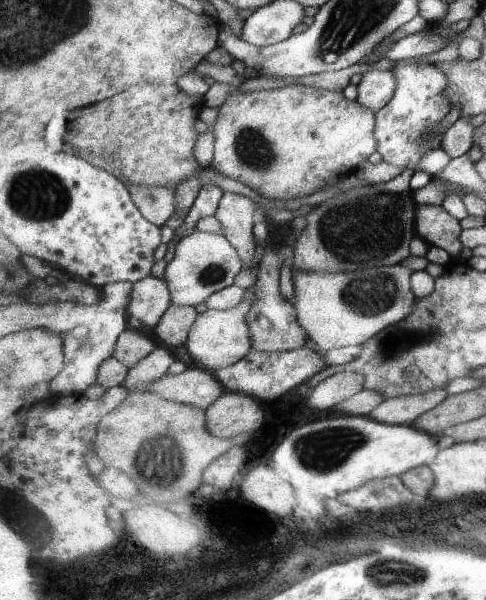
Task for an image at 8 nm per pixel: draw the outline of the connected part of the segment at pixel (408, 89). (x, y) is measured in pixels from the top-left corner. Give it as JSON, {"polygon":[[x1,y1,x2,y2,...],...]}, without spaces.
{"polygon":[[418,57,394,62,392,72,398,78,396,96,386,108,377,112,377,135,378,142,380,142,378,150,384,155,386,162,402,168,404,172,408,168,416,172,426,172,420,168,422,158,432,150,442,149,444,136,449,131,446,129,444,132,434,133,437,124,441,123,454,107,446,96,446,88,450,80,446,72,442,72,436,64,438,62,430,62]]}

